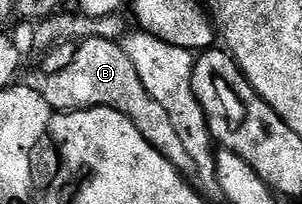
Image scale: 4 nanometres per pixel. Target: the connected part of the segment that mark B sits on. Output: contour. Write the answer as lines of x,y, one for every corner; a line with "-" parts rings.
87,38
76,47
74,60
62,72
54,72
43,79
45,82
38,86
39,92
55,110
89,110
105,106
111,110
122,112
135,124
138,132
146,136
148,143
181,174
188,176
195,171
196,166
186,152
177,129
173,127
169,113
162,104
158,104
153,96
147,92
146,87
134,70
130,57
126,56
119,41
110,39

